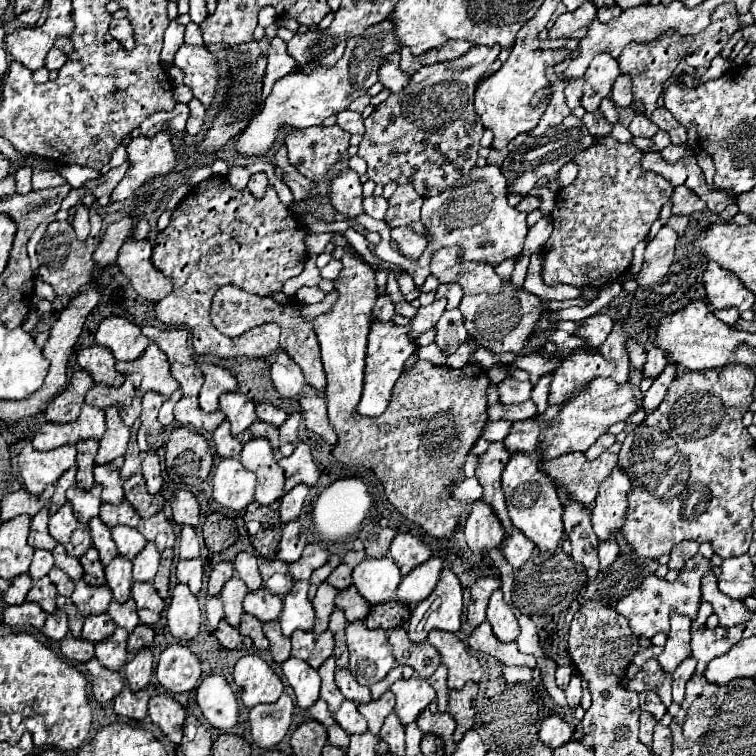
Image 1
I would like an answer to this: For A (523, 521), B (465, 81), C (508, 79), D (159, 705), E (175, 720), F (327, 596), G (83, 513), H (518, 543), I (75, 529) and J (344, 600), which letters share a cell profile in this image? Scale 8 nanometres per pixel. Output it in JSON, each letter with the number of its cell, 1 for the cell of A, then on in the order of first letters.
{"A":1,"B":2,"C":3,"D":4,"E":4,"F":5,"G":6,"H":7,"I":8,"J":9}

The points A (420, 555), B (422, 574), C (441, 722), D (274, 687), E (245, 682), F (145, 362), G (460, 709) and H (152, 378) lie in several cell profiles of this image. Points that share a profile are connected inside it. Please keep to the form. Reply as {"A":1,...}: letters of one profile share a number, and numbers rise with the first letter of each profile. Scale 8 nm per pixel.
{"A":1,"B":2,"C":3,"D":4,"E":4,"F":5,"G":6,"H":5}

